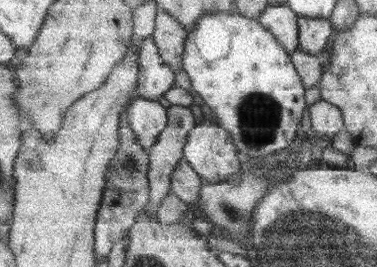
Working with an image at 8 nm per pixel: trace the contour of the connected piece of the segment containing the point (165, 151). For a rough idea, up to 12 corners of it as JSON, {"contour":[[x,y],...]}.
{"contour":[[171,105],[169,122],[150,153],[150,201],[172,192],[172,173],[184,158],[195,117]]}

